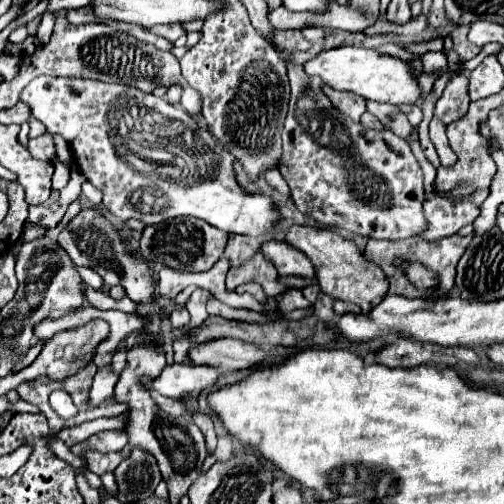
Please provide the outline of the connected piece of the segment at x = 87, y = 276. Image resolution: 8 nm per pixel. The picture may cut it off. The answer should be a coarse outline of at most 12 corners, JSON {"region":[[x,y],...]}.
{"region":[[78,268],[82,280],[94,290],[102,290],[104,282],[90,268]]}

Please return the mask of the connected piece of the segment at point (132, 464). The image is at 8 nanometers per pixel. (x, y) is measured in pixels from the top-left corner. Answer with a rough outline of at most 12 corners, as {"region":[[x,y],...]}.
{"region":[[142,448],[114,470],[128,502],[162,478],[156,458]]}

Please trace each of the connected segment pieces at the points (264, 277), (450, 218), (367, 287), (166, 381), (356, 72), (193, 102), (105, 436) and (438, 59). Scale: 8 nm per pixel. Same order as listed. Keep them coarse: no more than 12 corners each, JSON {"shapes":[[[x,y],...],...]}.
{"shapes":[[[260,250],[230,268],[226,288],[260,282],[266,296],[290,290]],[[462,184],[450,196],[424,202],[430,230],[422,238],[446,238],[472,224],[480,206],[476,190]],[[294,224],[286,242],[314,260],[320,290],[364,314],[388,278],[352,240]],[[166,366],[150,392],[182,400],[212,388],[212,366]],[[342,46],[304,68],[366,100],[416,104],[418,74],[400,58]],[[182,82],[182,106],[200,114],[198,94]],[[98,432],[78,444],[78,452],[96,448],[120,452],[128,444],[126,432]],[[440,52],[422,56],[424,72],[434,72],[444,66]]]}

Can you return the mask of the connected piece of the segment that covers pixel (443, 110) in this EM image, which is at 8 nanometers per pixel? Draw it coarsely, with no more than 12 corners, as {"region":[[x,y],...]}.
{"region":[[456,74],[434,116],[450,124],[468,112],[468,78]]}

